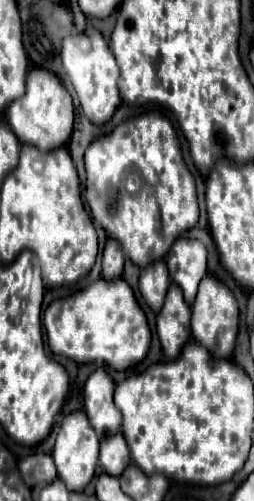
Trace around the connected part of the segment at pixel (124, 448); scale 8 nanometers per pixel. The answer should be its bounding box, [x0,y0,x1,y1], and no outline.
[100,435,130,477]

